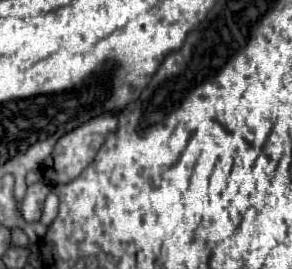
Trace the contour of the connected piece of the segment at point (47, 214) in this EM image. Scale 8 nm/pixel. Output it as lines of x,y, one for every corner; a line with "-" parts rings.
53,192
49,193
43,205
43,214
40,219
42,224
49,226
57,217
59,206
59,198

